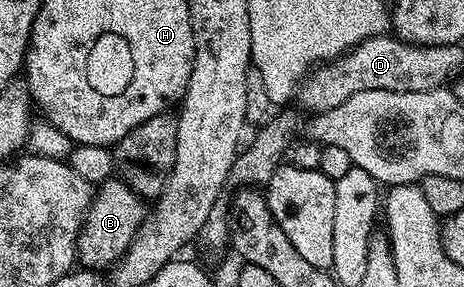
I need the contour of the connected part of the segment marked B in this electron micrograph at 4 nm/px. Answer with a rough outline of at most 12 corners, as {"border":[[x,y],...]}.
{"border":[[121,177],[95,189],[77,261],[113,267],[148,217]]}

